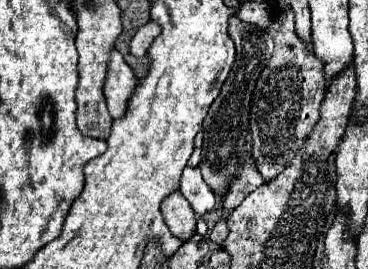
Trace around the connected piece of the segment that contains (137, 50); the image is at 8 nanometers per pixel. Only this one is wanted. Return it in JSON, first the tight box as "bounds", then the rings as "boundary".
{"bounds":[129,21,161,57],"boundary":[[[153,21],[145,23],[135,35],[133,35],[133,41],[129,43],[129,53],[135,55],[135,57],[143,57],[151,45],[151,41],[161,33],[161,27]]]}

